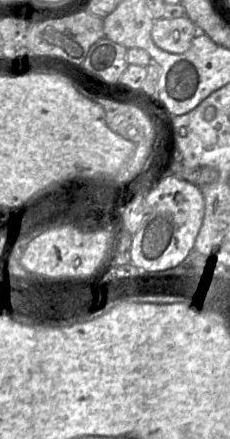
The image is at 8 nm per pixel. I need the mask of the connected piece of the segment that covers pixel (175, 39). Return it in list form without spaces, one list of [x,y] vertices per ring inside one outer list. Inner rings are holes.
[[[187,16],[160,18],[153,23],[151,37],[156,46],[163,51],[182,54],[190,48],[197,31],[197,27]]]

